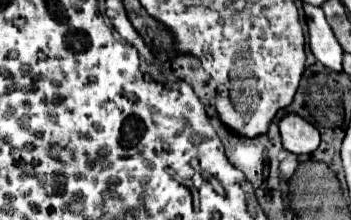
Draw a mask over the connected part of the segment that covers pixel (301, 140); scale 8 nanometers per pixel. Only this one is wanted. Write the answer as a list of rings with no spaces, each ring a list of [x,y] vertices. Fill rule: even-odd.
[[[289,114],[279,122],[283,148],[293,154],[313,154],[319,146],[319,130],[297,114]]]

